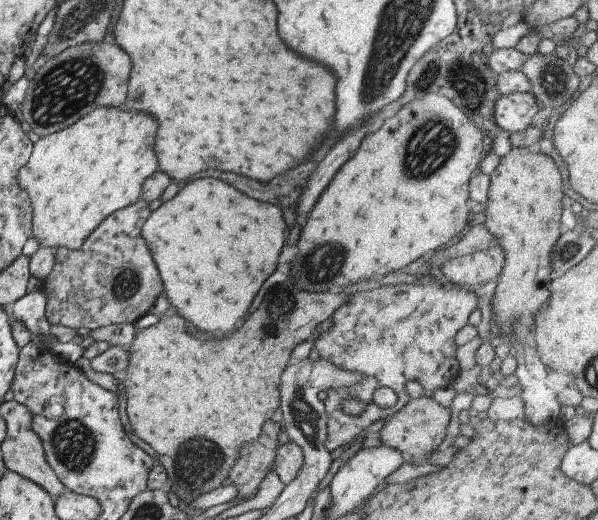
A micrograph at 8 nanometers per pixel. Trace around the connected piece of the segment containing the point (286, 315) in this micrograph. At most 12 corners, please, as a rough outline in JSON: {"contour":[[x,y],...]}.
{"contour":[[287,283],[225,338],[138,330],[129,430],[188,504],[279,406],[291,350],[352,294]]}

